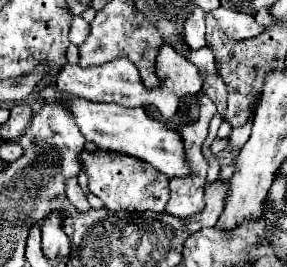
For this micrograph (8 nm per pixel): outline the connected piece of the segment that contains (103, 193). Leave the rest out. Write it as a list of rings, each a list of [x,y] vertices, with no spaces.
[[[82,153],[80,161],[90,179],[90,191],[104,201],[110,211],[156,211],[162,213],[168,201],[168,177],[158,173],[152,165],[122,153]]]

